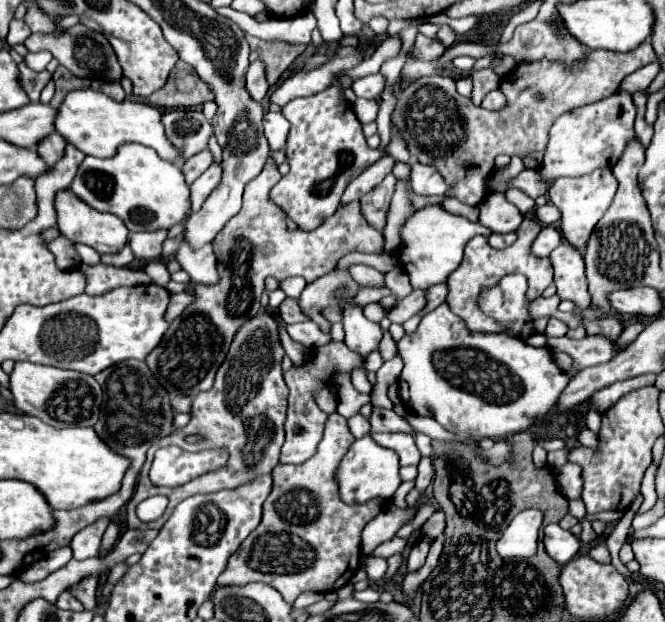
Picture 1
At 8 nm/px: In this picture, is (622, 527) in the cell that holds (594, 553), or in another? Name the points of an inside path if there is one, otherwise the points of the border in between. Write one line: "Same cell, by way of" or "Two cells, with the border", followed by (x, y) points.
Two cells, with the border (603, 539), (611, 554), (611, 564)

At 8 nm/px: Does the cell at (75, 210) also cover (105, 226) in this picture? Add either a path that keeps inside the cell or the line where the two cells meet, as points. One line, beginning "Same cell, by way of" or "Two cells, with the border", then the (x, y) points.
Same cell, by way of (90, 225)

